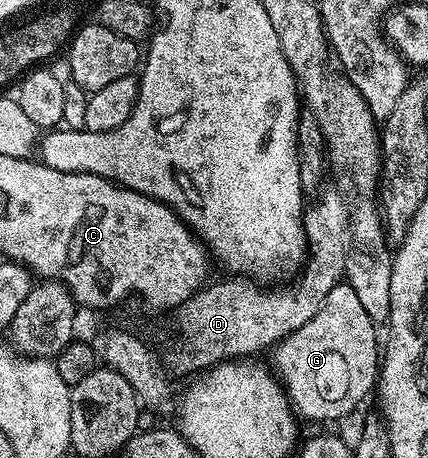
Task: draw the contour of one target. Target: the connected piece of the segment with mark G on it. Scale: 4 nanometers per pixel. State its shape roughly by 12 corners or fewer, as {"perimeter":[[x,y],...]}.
{"perimeter":[[348,284],[276,342],[300,419],[335,422],[374,391],[377,325]]}

